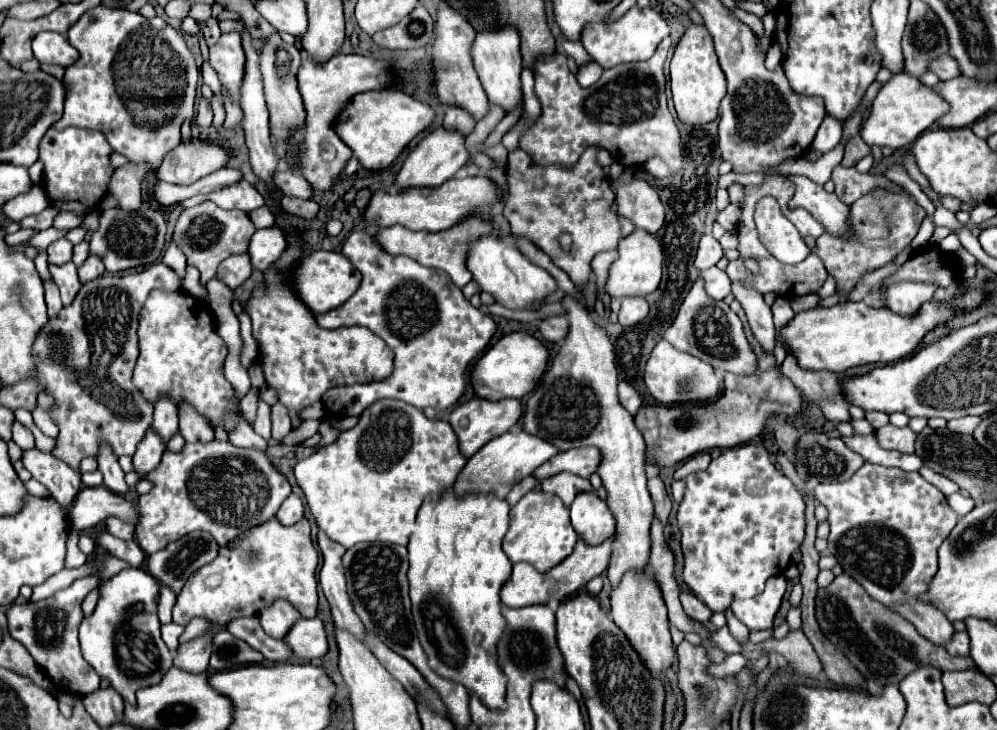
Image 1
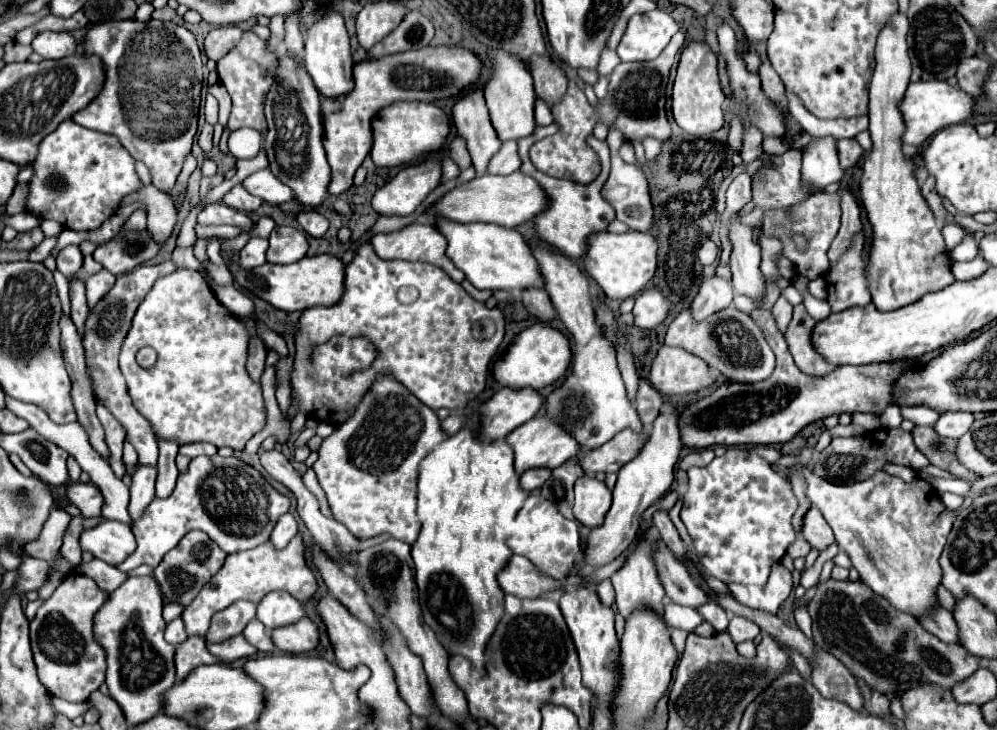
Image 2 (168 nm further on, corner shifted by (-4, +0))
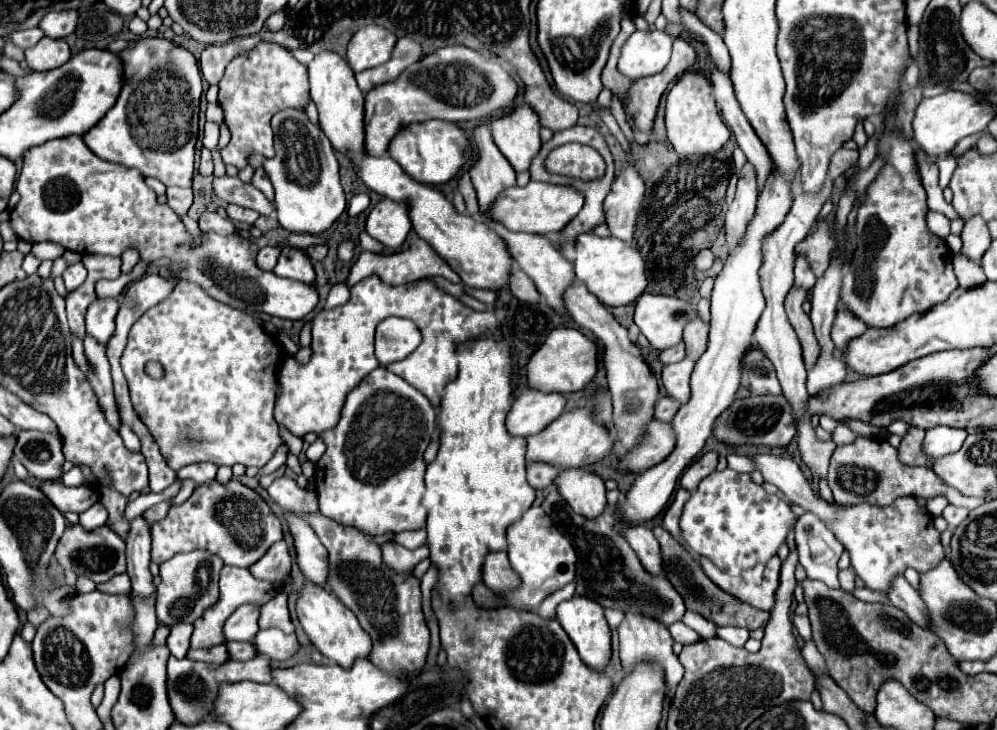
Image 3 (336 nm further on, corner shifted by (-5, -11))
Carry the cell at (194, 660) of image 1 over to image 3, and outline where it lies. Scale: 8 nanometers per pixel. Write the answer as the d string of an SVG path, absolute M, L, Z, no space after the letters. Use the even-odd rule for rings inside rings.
M242 605L226 623L224 623L224 637L226 641L254 641L258 629L258 615L260 607Z

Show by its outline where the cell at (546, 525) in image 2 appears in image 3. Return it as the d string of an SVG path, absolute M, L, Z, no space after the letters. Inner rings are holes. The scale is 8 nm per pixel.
M530 507L522 519L508 527L508 557L512 569L522 577L522 585L510 593L502 593L514 609L536 609L548 595L562 589L574 579L576 551L572 543L556 529L542 507Z

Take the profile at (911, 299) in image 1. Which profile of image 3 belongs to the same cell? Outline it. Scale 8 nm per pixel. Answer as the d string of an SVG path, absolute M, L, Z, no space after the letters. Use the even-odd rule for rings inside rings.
M900 83L898 87L896 87L896 91L892 91L890 93L890 97L888 97L888 103L886 103L886 121L884 121L884 131L882 131L882 135L880 135L880 139L878 139L878 155L882 157L882 161L884 161L884 165L882 165L882 169L880 169L880 173L876 175L876 179L868 185L868 189L866 189L866 199L862 201L862 205L860 205L860 209L858 209L858 223L856 223L856 251L854 251L854 259L846 265L846 273L844 273L844 281L842 281L842 293L840 293L840 299L842 301L846 301L846 305L852 309L852 313L854 315L858 315L866 325L870 325L870 327L892 327L892 325L896 325L896 323L900 323L900 321L904 321L904 319L908 319L912 313L924 313L924 311L928 311L930 307L934 307L934 305L938 305L938 303L942 303L942 301L946 301L948 297L950 297L950 293L954 291L954 289L958 289L958 279L956 279L956 275L954 275L954 271L952 271L952 251L950 251L950 247L946 245L946 241L944 239L940 239L940 237L936 237L930 229L928 229L928 225L926 225L926 213L928 213L928 205L926 205L926 191L924 191L924 187L922 187L922 181L920 181L920 175L918 175L918 165L916 165L916 151L914 151L914 147L912 147L912 141L910 139L906 139L906 135L902 133L902 129L896 129L896 113L898 113L898 105L900 105L900 97L902 97L902 87L904 83Z

